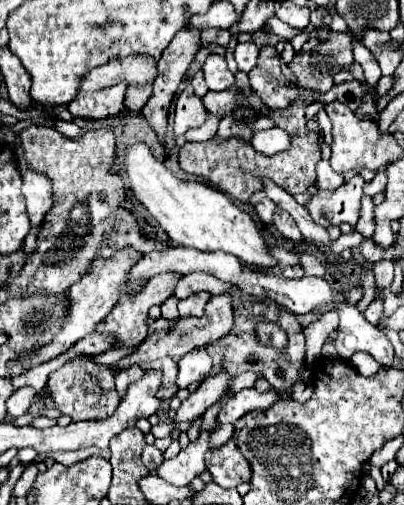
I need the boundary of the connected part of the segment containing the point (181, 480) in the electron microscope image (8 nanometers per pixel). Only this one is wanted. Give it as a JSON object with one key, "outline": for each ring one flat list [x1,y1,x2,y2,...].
{"outline":[[215,422,215,426,211,430,203,430,199,432,197,442,189,442,187,448,183,448,175,458,165,460,159,468,157,474,167,480,169,484,175,486,189,486,195,476,199,476,201,472,207,470,205,466,205,454,209,452,209,440,211,434,219,428,219,422]]}

